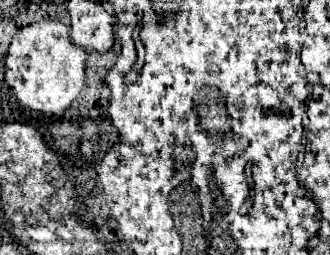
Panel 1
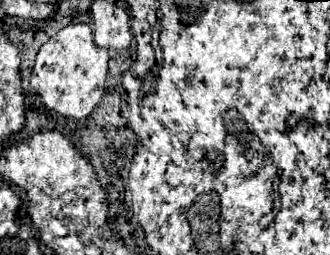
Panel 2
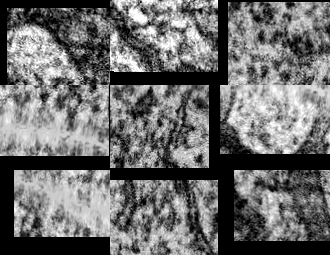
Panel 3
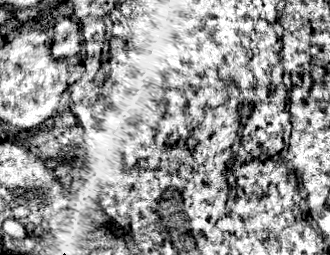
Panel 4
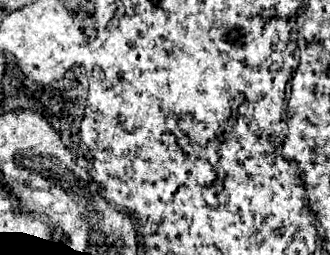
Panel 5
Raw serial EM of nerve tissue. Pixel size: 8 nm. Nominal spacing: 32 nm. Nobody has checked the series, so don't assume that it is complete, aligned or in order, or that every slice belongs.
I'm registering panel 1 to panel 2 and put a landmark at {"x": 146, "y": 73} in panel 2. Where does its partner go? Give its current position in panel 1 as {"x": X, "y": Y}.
{"x": 127, "y": 69}

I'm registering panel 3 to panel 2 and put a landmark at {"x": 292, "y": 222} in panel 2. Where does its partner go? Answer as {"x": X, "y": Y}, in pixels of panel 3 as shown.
{"x": 146, "y": 221}

